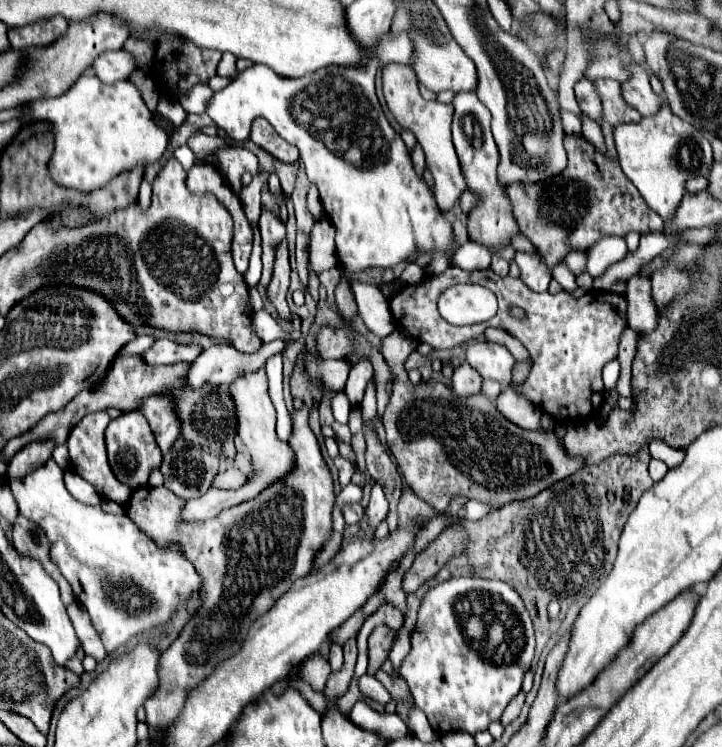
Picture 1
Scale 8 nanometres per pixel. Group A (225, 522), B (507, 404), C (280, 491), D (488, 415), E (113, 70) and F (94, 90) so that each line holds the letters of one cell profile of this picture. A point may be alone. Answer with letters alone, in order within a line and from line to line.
A C
B
D
E
F

